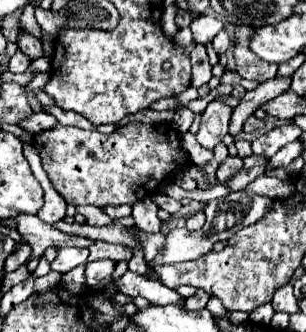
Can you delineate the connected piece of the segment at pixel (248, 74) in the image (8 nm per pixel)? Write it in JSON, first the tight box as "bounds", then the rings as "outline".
{"bounds":[234,27,278,81],"outline":[[[236,27],[235,29],[235,47],[234,59],[236,59],[236,73],[242,79],[250,81],[266,81],[272,79],[278,71],[278,65],[262,61],[258,55],[254,55],[248,47],[248,42],[254,33],[252,27]]]}

